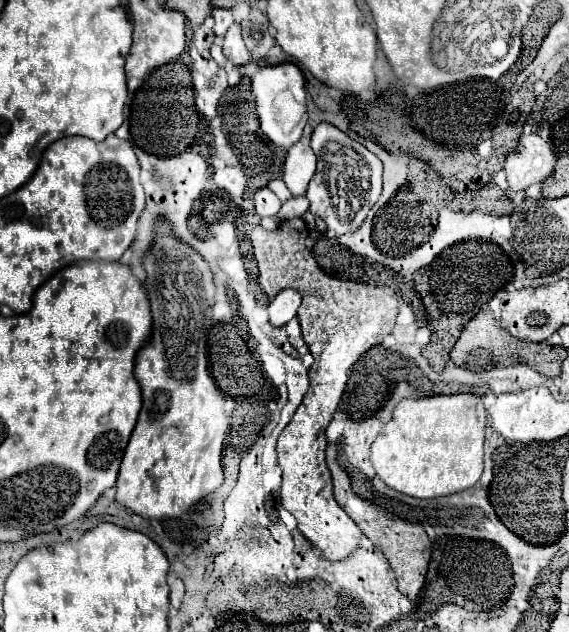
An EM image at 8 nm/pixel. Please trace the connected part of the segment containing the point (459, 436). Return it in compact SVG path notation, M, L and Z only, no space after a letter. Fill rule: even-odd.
M471 393L403 399L371 447L373 467L391 489L409 497L433 499L465 491L483 473L485 421L483 403Z

